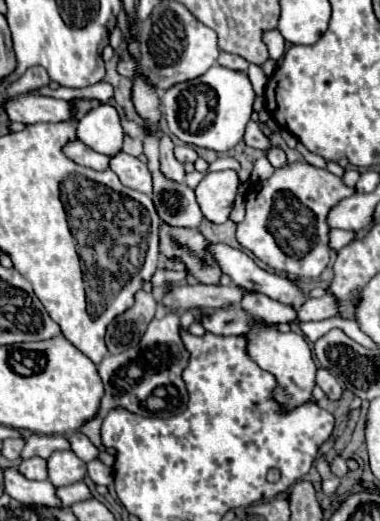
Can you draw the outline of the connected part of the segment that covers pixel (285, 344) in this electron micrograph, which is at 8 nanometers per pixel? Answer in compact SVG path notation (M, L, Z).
M251 321L251 333L243 335L247 339L247 355L265 371L277 377L275 399L285 407L293 409L311 399L311 391L315 387L315 363L313 353L307 341L297 333L281 333L273 325L263 325L261 321Z

